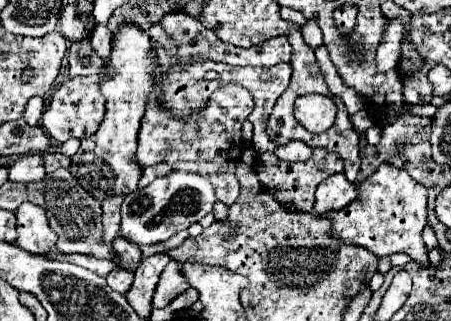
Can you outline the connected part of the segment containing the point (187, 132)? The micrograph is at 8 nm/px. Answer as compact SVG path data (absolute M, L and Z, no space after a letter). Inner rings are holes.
M225 84L215 90L209 98L209 104L203 112L189 118L189 122L179 122L171 118L157 102L147 102L141 128L139 128L139 146L135 152L135 160L139 166L151 166L159 162L167 162L175 170L189 170L203 174L215 180L215 190L219 202L231 206L239 198L239 180L235 178L237 166L237 148L239 154L243 150L241 126L251 114L255 102L249 90L243 90L237 84ZM239 142L239 146L237 146Z

